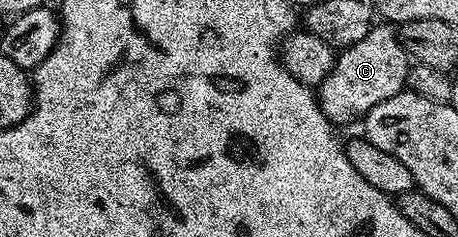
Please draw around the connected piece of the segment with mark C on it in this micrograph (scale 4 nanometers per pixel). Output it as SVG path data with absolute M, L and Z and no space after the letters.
M387 23L372 24L365 39L336 56L329 75L317 86L319 106L332 123L347 121L350 117L362 119L377 103L385 103L385 99L393 99L393 95L404 92L408 68L407 50L396 30Z

